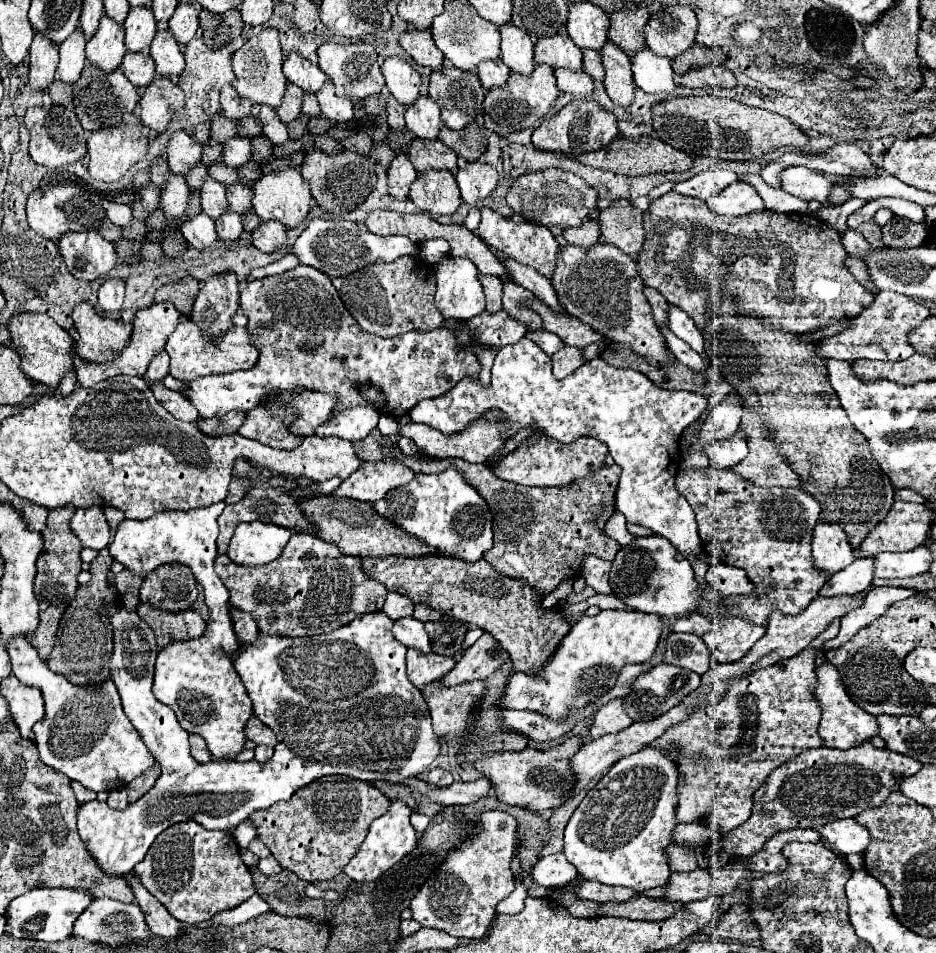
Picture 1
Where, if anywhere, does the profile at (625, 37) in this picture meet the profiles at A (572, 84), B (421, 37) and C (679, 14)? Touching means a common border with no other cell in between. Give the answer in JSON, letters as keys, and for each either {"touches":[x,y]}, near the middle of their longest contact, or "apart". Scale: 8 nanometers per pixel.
{"A":"apart","B":"apart","C":{"touches":[644,32]}}

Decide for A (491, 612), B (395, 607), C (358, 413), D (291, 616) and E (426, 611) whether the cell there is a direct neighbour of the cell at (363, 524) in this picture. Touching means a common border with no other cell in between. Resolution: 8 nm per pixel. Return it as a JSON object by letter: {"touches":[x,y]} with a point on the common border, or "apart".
{"A":{"touches":[400,555]},"B":"apart","C":"apart","D":{"touches":[337,546]},"E":"apart"}

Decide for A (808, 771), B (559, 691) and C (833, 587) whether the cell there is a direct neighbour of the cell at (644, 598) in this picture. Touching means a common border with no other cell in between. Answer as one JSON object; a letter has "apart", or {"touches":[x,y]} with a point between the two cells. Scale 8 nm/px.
{"A":"apart","B":{"touches":[646,612]},"C":"apart"}

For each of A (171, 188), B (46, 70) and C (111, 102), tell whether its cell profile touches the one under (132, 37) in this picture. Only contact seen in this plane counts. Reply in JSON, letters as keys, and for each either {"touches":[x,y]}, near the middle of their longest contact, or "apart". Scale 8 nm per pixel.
{"A":"apart","B":"apart","C":"apart"}

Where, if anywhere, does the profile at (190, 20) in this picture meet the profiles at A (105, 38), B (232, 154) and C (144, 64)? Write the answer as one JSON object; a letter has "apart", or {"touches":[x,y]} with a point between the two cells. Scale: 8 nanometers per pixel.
{"A":"apart","B":"apart","C":"apart"}

